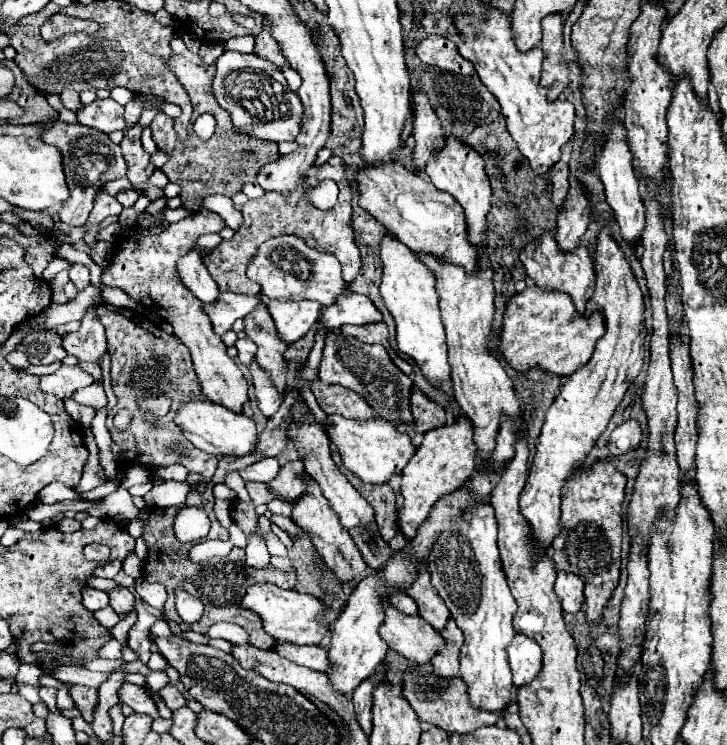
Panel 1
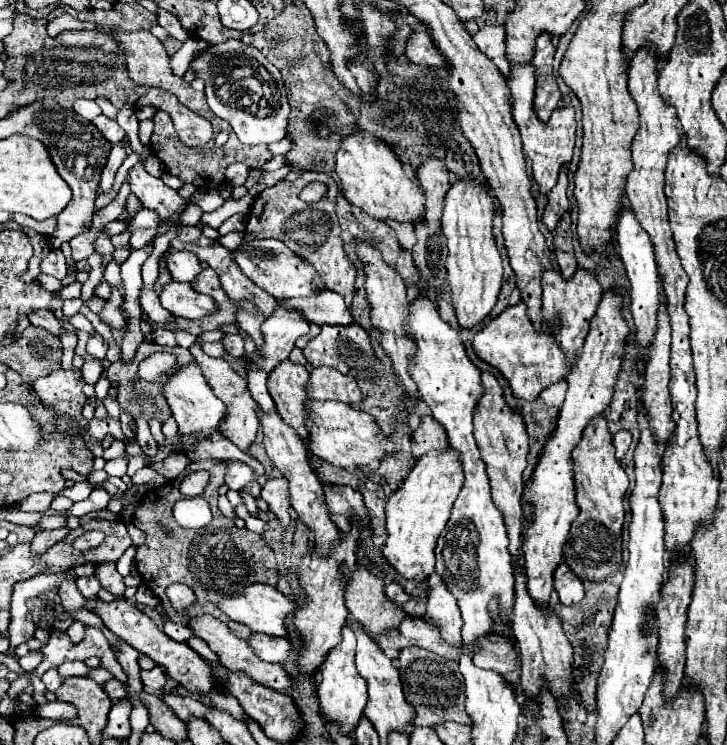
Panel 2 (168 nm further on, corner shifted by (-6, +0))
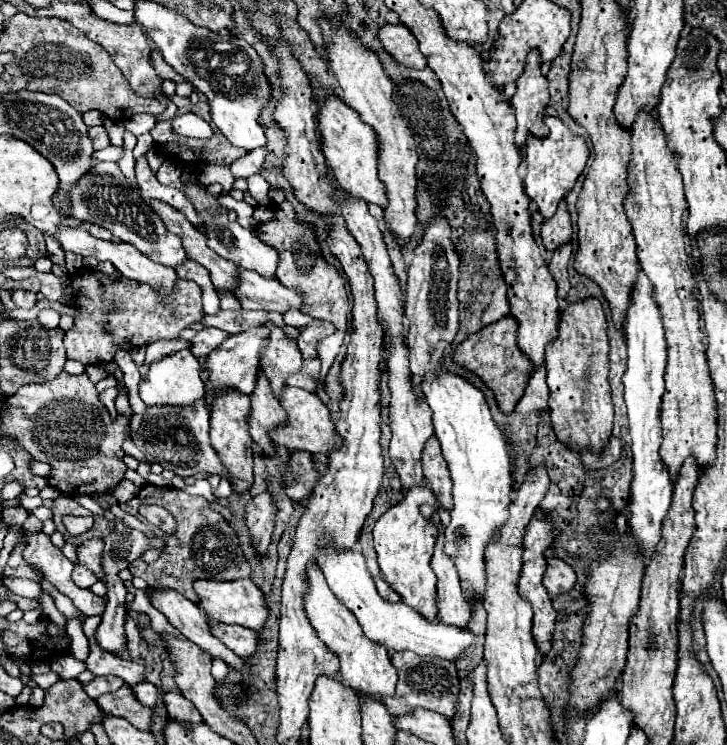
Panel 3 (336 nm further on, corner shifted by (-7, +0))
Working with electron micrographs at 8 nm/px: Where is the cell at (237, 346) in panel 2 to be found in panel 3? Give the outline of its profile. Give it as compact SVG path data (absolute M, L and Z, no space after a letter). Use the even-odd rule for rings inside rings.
M205 327L201 331L197 331L197 335L189 341L189 351L197 357L197 359L205 359L205 355L209 355L219 343L223 343L223 339L227 339L229 333L215 329L215 327Z

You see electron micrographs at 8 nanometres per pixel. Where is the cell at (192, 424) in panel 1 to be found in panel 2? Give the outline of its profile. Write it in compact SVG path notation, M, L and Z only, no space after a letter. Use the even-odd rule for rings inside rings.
M192 361L190 365L176 369L176 373L166 381L162 391L168 399L168 405L172 409L172 415L182 435L188 435L188 437L194 435L198 439L206 439L206 437L212 437L214 433L220 433L220 423L226 417L226 407L216 395L212 395L206 379L202 377L198 363Z

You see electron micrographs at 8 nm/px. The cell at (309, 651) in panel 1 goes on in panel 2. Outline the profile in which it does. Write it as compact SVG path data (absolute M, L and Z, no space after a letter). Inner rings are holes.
M254 633L254 639L248 641L248 645L270 663L284 663L290 655L294 655L294 645L286 637L272 637L264 633Z

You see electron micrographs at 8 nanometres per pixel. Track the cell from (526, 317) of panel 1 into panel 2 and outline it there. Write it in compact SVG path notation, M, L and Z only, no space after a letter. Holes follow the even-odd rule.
M520 301L518 305L512 305L506 311L502 311L496 319L492 319L486 327L482 327L476 333L476 337L472 339L472 347L480 359L496 367L508 379L516 397L532 401L546 387L566 379L574 365L570 365L570 359L556 343L552 327L544 323L542 329L536 331L534 323L526 315L526 309L526 303Z

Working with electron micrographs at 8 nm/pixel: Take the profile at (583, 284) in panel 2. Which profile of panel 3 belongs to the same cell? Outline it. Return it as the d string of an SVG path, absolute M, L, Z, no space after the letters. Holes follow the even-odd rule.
M597 299L571 303L559 323L555 343L547 347L547 385L549 385L549 415L551 425L561 441L569 441L571 449L579 453L583 447L599 451L611 437L613 401L609 389L609 341L607 319Z

